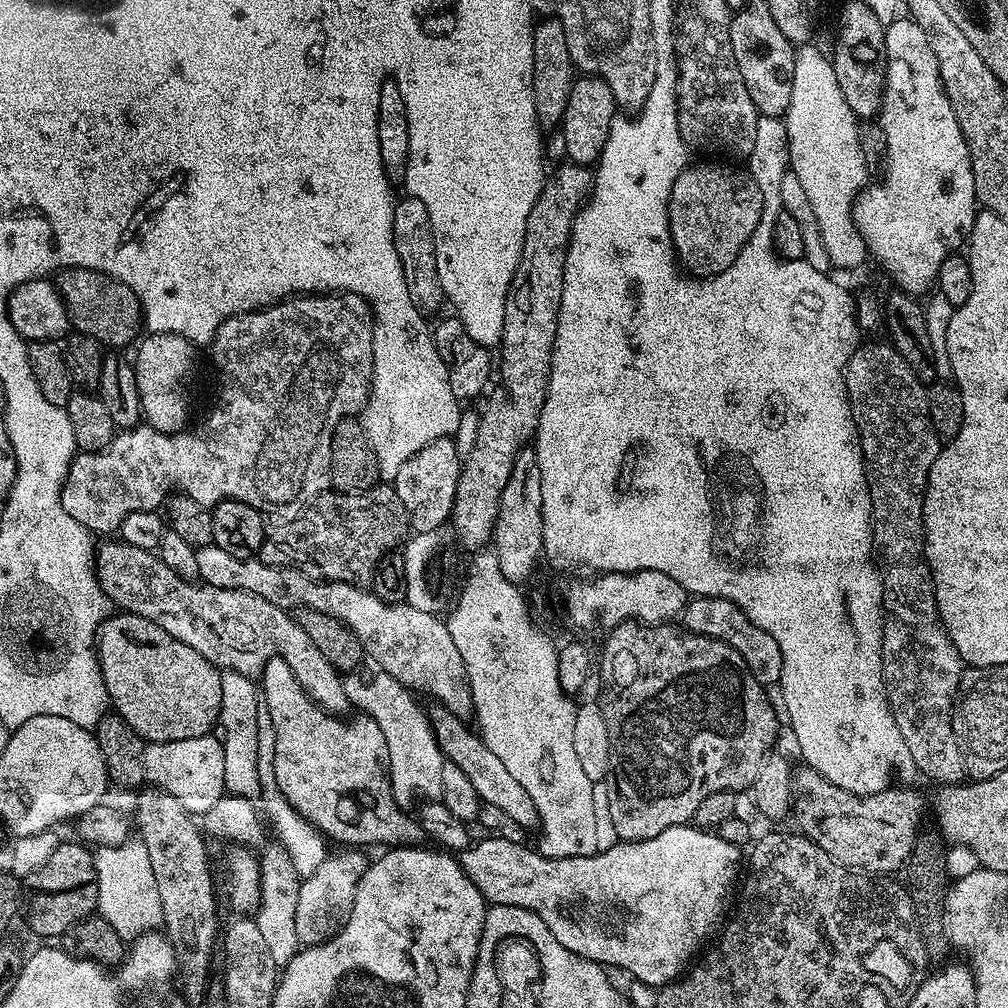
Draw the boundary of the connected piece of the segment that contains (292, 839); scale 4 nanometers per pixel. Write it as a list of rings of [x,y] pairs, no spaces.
[[[267,714],[260,719],[260,730],[261,733],[258,734],[260,764],[262,766],[260,768],[262,774],[260,791],[262,801],[264,800],[262,816],[270,829],[271,835],[272,832],[276,835],[275,841],[280,847],[284,848],[286,855],[289,856],[296,875],[303,878],[314,874],[314,870],[318,870],[318,866],[322,866],[326,855],[326,849],[324,849],[326,840],[309,820],[302,818],[302,814],[298,814],[298,810],[294,810],[294,806],[290,806],[290,802],[286,802],[282,790],[278,790],[278,782],[274,778],[274,730]]]

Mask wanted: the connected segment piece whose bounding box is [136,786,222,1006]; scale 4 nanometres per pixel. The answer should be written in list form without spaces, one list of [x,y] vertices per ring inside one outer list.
[[[153,786],[145,787],[140,794],[136,800],[136,820],[141,836],[139,839],[150,858],[154,880],[158,882],[158,896],[162,898],[164,919],[162,928],[169,944],[176,951],[182,976],[184,972],[183,995],[189,1005],[200,1006],[204,1004],[208,994],[212,951],[215,948],[217,951],[218,937],[222,932],[220,916],[216,913],[216,888],[212,885],[212,868],[208,865],[205,837],[194,816],[173,794]]]

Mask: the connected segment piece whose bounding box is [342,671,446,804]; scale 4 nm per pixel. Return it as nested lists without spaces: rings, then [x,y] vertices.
[[[377,671],[375,675],[366,678],[360,672],[345,673],[342,676],[347,700],[351,707],[356,708],[363,715],[374,718],[378,726],[381,727],[382,734],[386,736],[386,746],[390,753],[389,776],[391,778],[392,792],[395,794],[397,803],[407,804],[412,795],[420,796],[419,799],[434,802],[442,798],[442,770],[445,766],[444,753],[437,745],[436,734],[431,728],[431,719],[420,708],[416,702],[417,697],[411,689],[398,682],[392,675],[386,675],[382,671]]]

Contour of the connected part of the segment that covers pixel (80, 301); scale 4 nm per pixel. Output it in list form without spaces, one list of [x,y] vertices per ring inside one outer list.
[[[62,268],[54,283],[68,311],[69,325],[79,335],[94,338],[108,350],[124,350],[120,348],[141,335],[144,312],[140,308],[140,300],[130,286],[118,282],[109,273],[95,272],[89,268]]]

